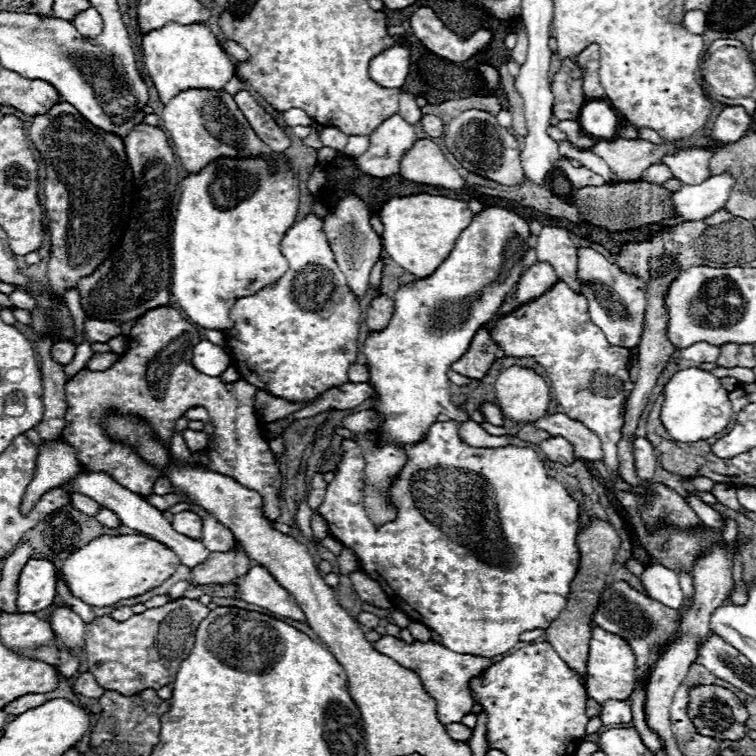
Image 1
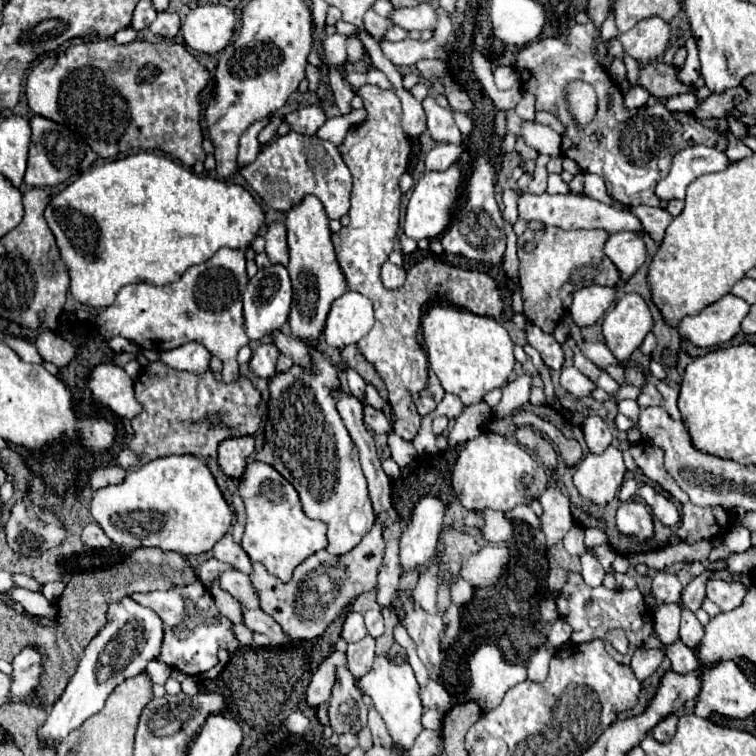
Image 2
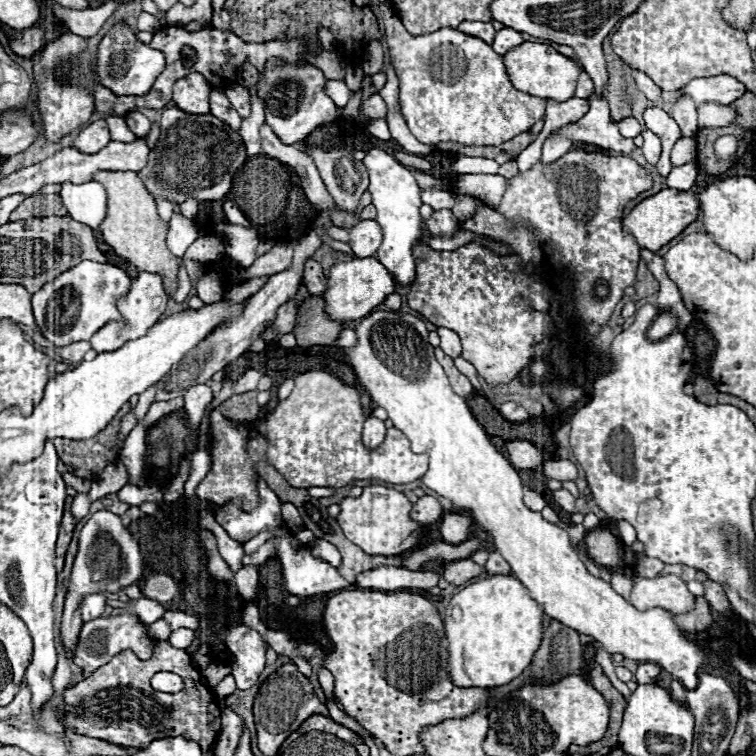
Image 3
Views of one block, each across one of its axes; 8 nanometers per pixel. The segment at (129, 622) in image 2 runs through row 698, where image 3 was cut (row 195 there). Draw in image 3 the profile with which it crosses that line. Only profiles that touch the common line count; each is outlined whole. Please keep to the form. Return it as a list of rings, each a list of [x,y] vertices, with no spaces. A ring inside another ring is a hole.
[[[64,182],[62,190],[58,192],[64,206],[68,208],[68,214],[88,224],[90,228],[98,228],[100,222],[106,216],[106,190],[98,182],[84,182],[84,184],[70,184]]]

